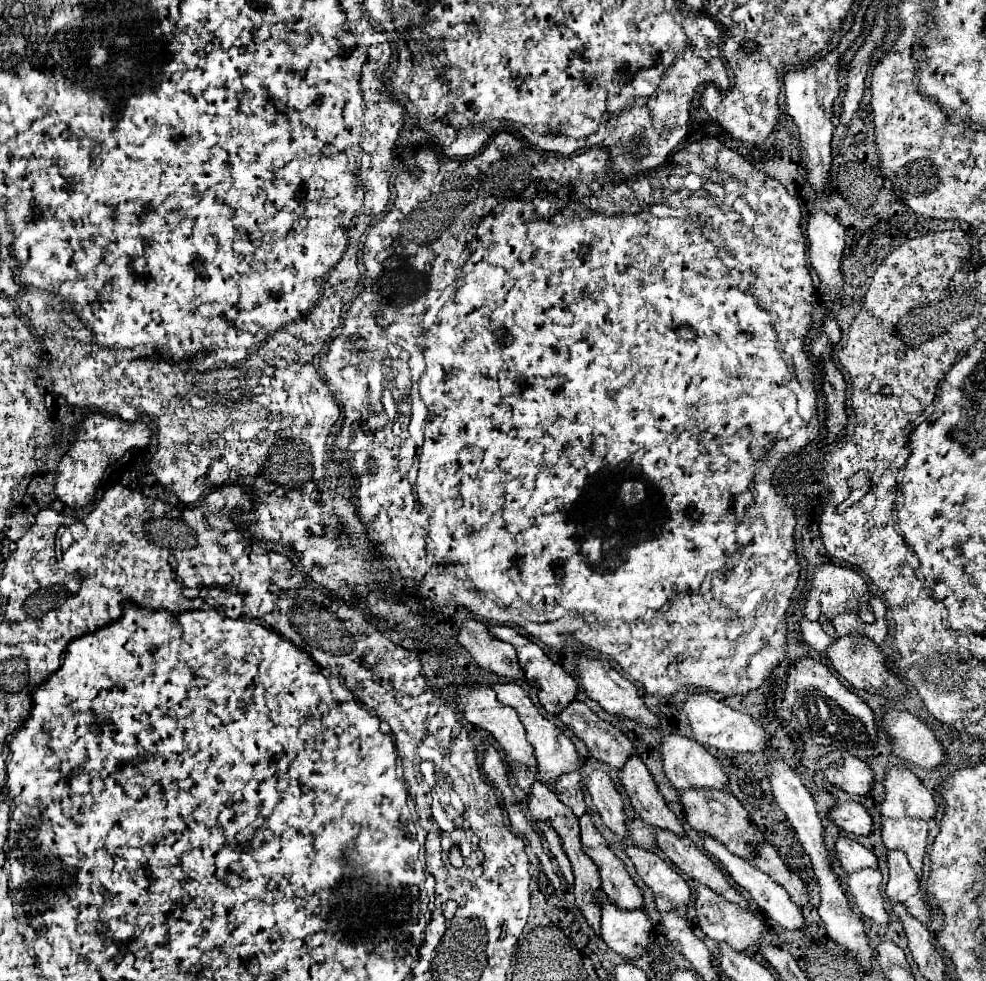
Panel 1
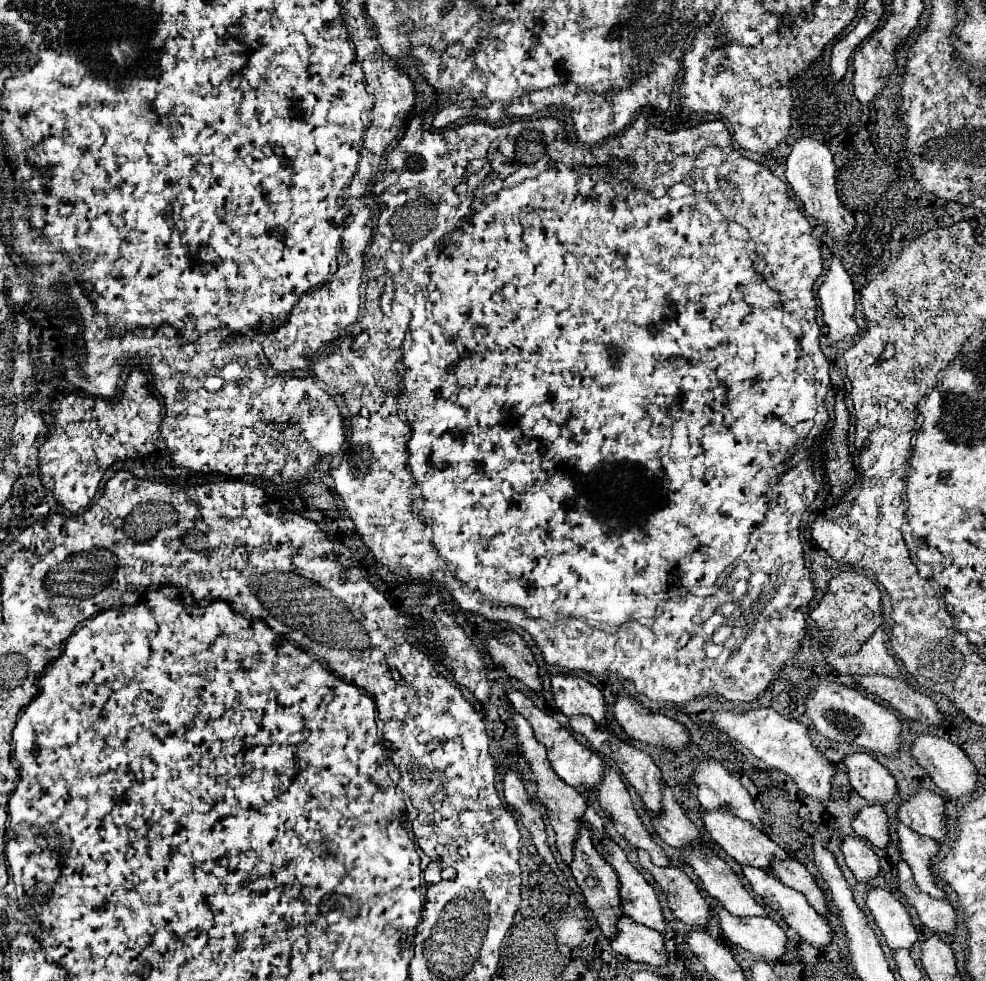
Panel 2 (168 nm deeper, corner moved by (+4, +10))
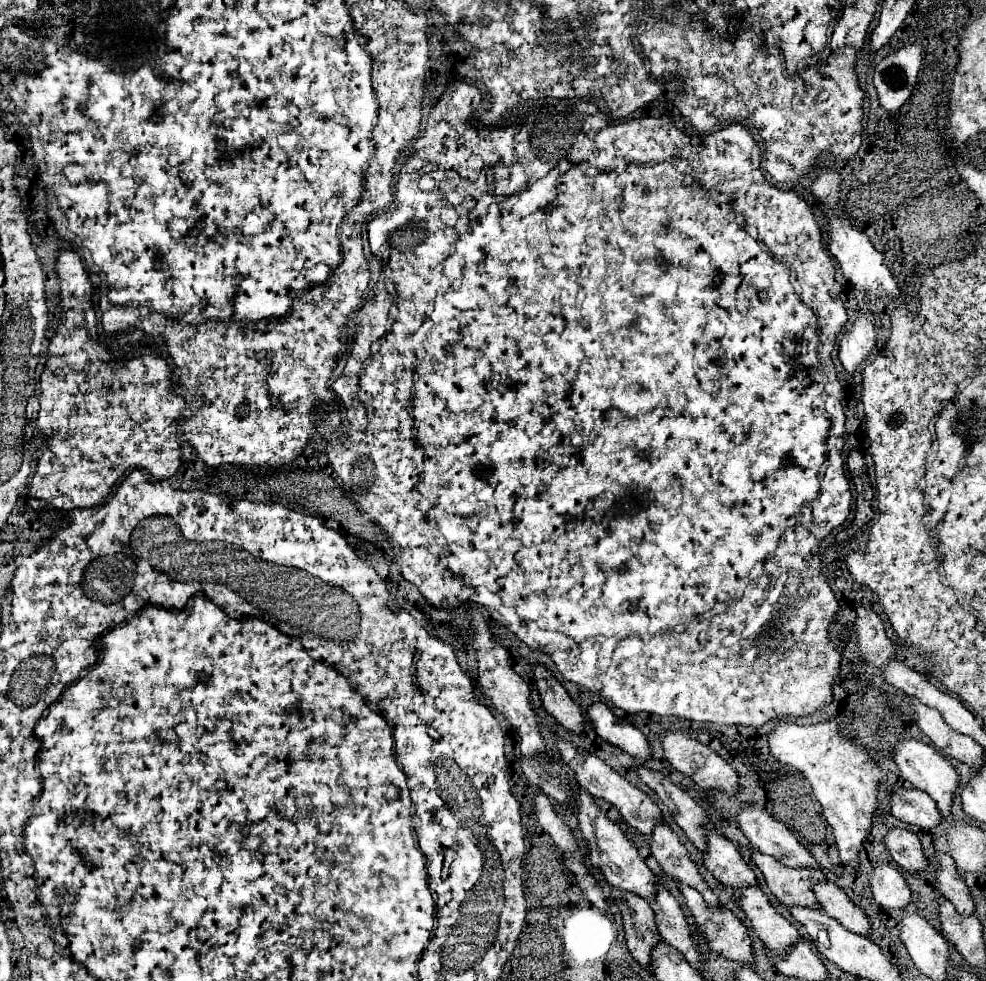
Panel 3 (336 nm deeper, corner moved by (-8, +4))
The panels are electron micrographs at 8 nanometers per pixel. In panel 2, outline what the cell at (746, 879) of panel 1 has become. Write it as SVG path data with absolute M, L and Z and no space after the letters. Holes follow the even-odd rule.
M747 864L741 866L741 868L743 868L743 876L749 880L751 888L755 890L755 894L759 894L759 896L763 898L763 902L765 902L771 910L779 912L779 914L783 916L783 920L785 920L803 940L807 940L807 942L813 944L813 946L827 946L827 944L831 942L831 928L829 928L829 924L825 922L825 918L823 918L821 914L815 912L815 908L803 898L801 892L785 886L785 884L783 884L777 876L773 876L769 870L761 870L761 868L747 866Z

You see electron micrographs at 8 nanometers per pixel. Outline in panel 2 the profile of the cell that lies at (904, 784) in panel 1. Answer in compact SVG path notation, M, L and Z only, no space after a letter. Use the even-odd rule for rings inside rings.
M919 788L897 808L897 818L905 826L913 828L923 836L931 836L941 842L947 834L945 830L945 800L931 792L929 788Z

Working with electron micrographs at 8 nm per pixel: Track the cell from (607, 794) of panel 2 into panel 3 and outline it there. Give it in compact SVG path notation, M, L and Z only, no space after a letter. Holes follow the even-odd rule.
M661 824L655 826L651 840L651 854L671 878L695 888L703 896L709 908L723 908L715 892L709 890L709 884L699 874L697 864L689 858L685 844L669 826L661 826Z

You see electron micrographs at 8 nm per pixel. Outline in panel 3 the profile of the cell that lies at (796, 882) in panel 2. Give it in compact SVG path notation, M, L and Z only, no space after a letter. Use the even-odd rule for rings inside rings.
M825 882L825 884L817 884L815 888L815 896L819 900L819 904L823 906L823 910L835 918L841 926L845 926L847 930L861 934L861 936L869 936L871 934L871 922L867 918L867 914L851 902L851 898L845 894L845 890L841 890L839 886Z

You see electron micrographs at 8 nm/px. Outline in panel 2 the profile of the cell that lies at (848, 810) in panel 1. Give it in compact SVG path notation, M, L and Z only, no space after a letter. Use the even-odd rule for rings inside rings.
M873 804L861 808L853 822L851 828L855 830L857 836L869 840L875 848L885 848L889 844L889 828L887 828L887 814L883 806Z

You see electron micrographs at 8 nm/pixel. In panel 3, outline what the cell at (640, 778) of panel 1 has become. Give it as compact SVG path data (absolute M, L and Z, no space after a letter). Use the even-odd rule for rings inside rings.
M715 830L707 832L707 840L709 850L703 854L703 864L721 884L733 890L757 884L755 872L747 866L747 862L743 860L743 856L731 840L719 836Z

